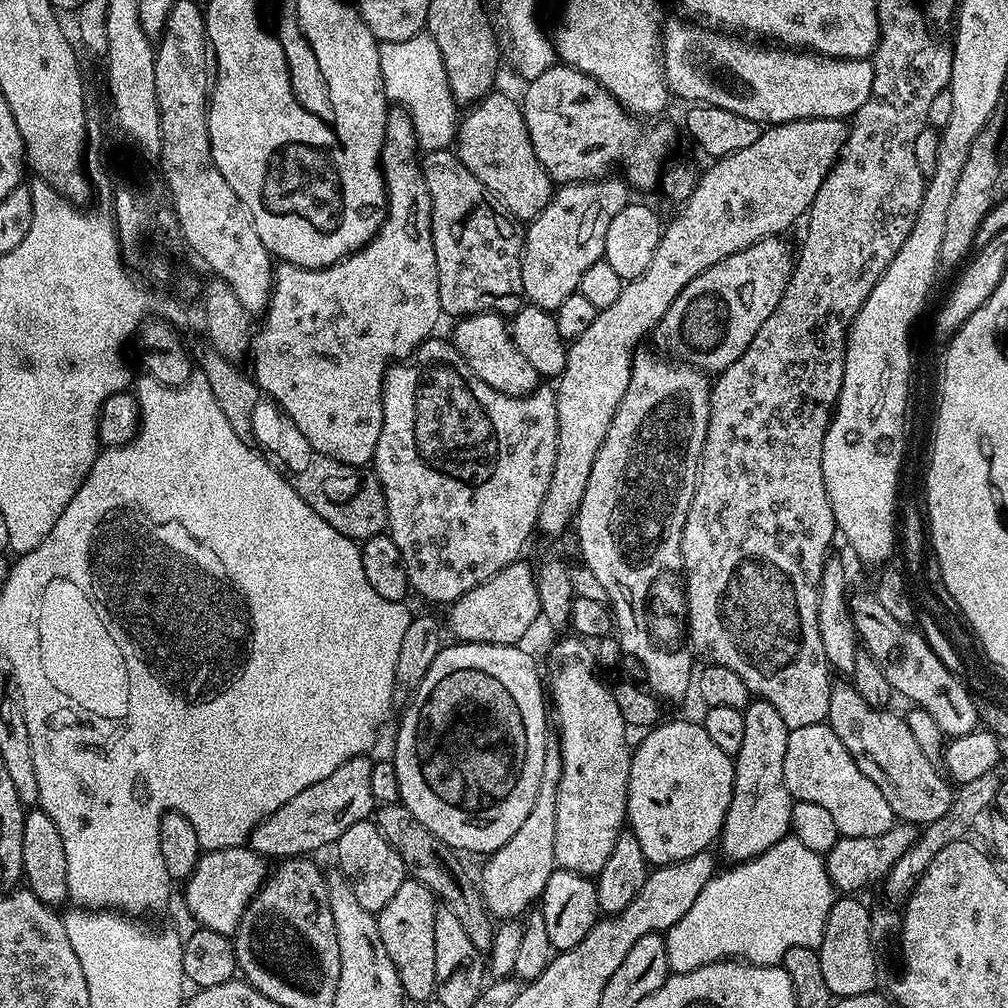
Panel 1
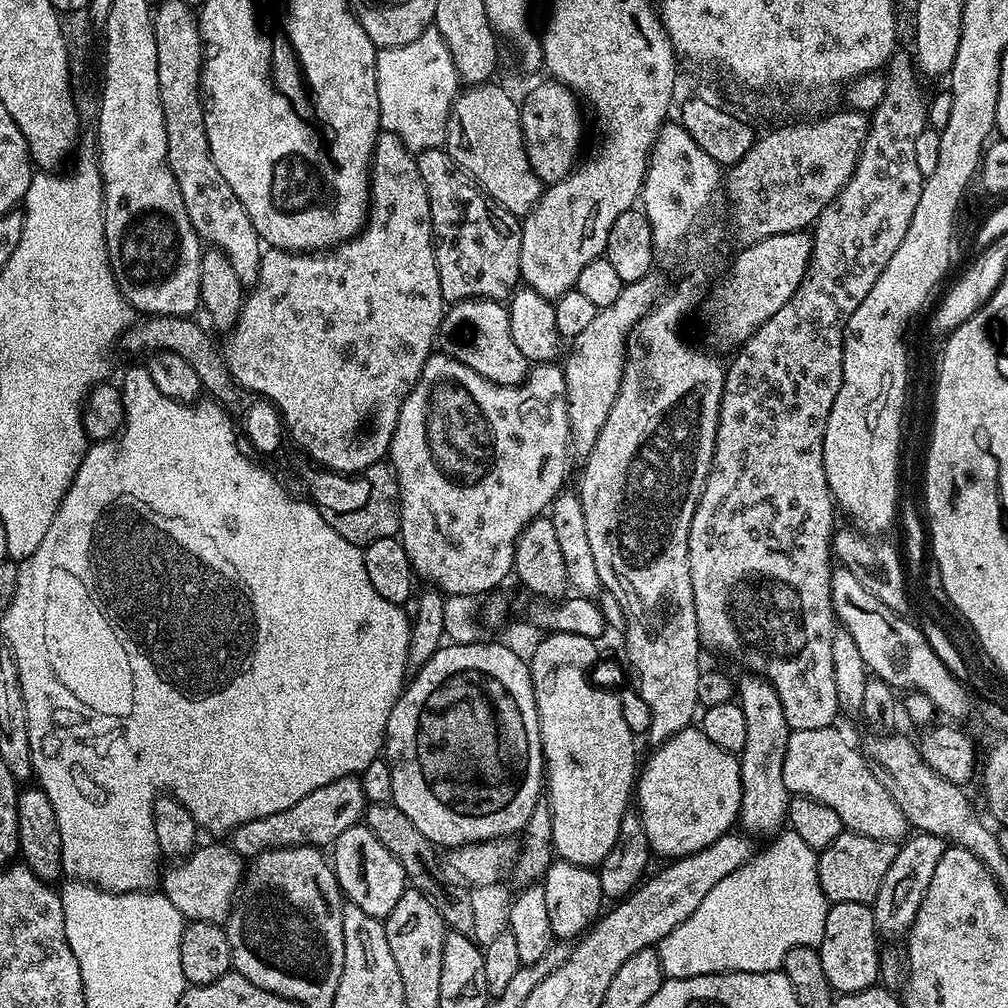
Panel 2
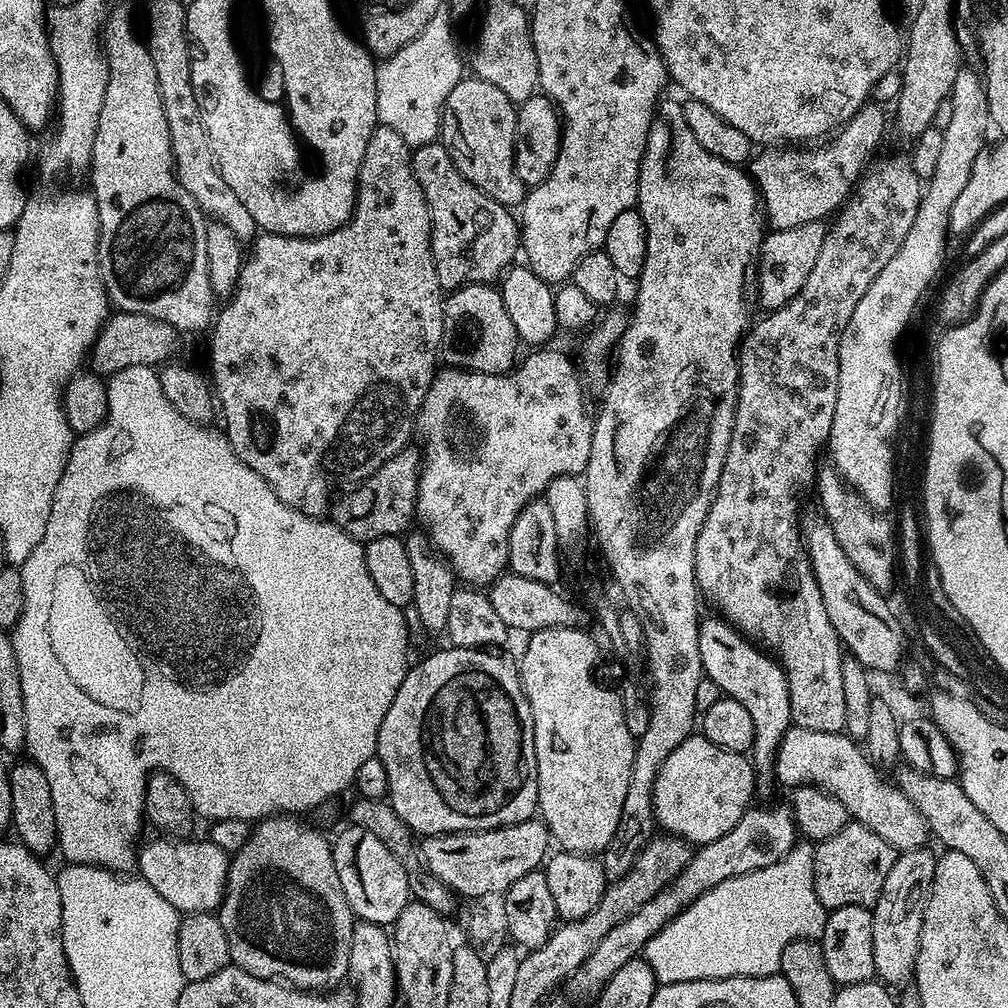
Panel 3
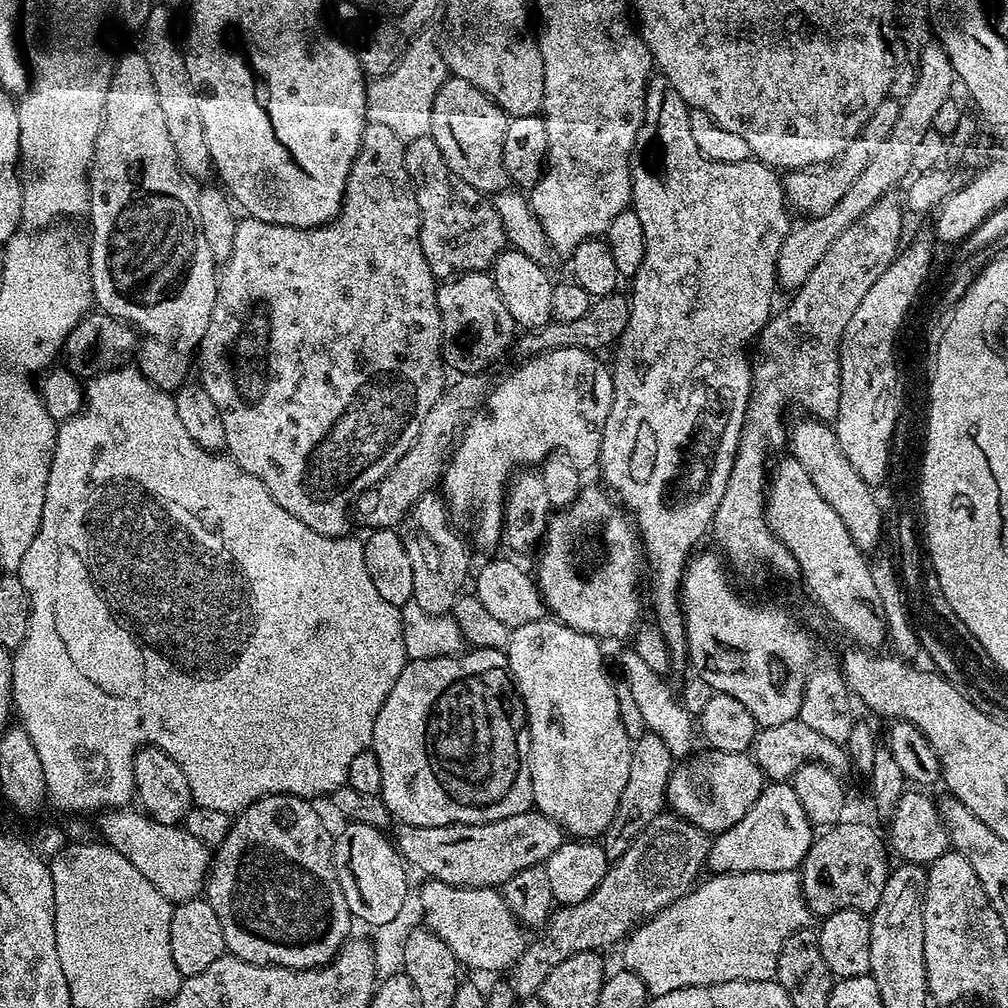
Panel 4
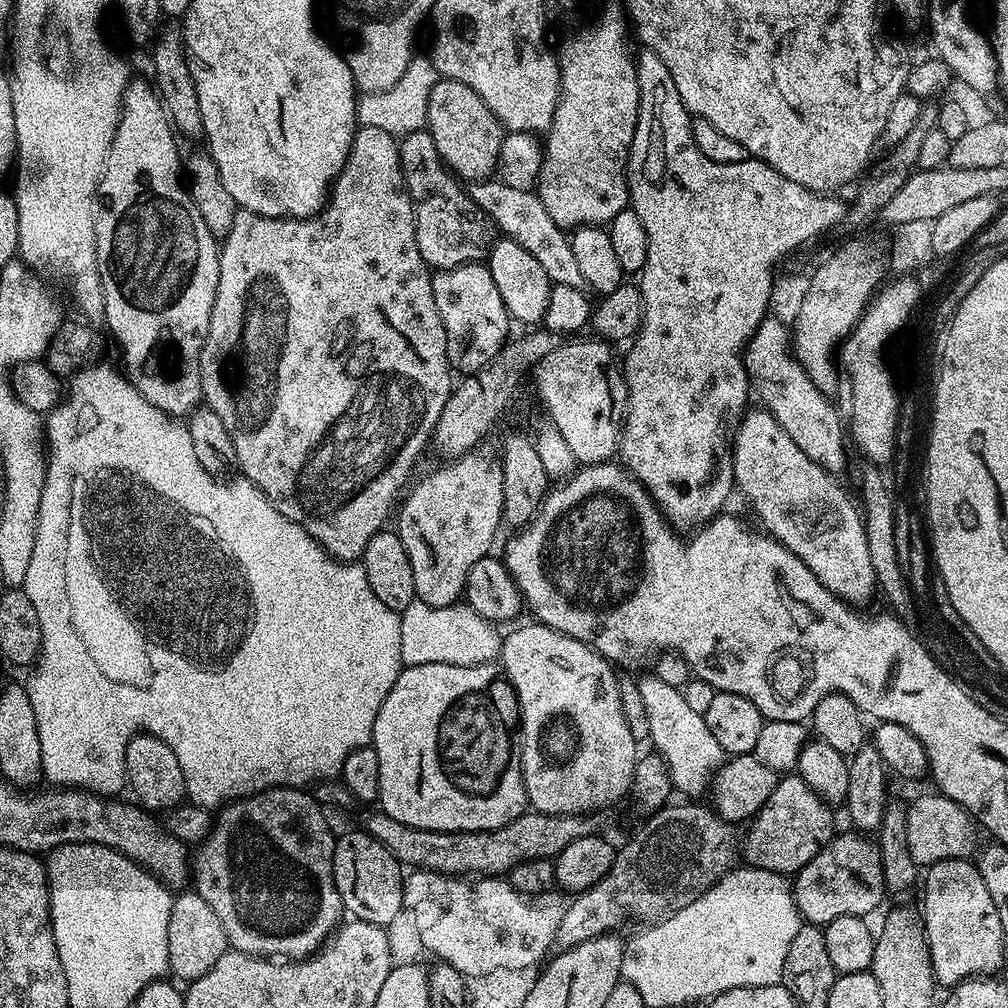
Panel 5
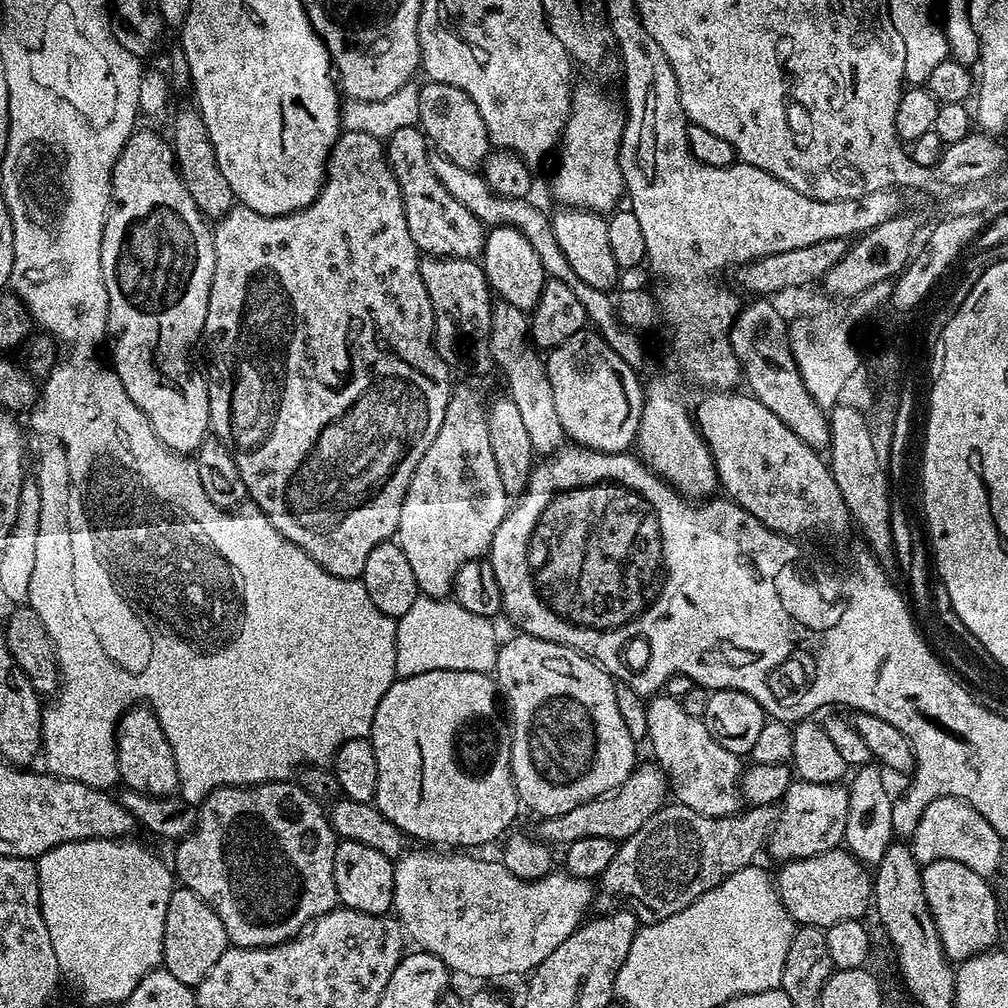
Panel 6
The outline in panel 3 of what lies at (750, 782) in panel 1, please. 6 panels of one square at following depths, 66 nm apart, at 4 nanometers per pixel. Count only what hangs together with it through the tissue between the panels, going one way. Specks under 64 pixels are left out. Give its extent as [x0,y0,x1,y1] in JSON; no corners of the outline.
[700,614,792,793]

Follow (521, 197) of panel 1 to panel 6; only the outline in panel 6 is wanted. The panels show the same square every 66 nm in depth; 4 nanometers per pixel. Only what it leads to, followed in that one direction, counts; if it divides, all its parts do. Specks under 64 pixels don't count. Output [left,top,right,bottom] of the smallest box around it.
[418,80,490,170]

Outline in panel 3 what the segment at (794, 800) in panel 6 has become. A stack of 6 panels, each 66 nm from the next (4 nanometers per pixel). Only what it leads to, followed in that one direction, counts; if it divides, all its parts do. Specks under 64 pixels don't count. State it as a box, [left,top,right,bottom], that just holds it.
[570,803,798,993]

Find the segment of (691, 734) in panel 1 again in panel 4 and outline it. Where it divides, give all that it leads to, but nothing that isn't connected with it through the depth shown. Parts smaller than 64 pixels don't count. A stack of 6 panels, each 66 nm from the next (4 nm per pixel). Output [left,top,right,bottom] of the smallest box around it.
[666,750,766,834]

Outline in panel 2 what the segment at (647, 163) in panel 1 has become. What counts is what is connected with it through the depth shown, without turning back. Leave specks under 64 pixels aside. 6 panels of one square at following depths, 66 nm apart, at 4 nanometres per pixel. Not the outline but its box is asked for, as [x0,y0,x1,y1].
[519,78,584,186]

